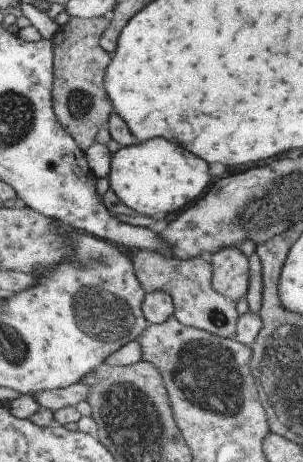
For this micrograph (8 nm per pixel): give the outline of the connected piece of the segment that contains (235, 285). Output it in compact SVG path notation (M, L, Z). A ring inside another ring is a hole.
M227 247L212 255L213 289L236 303L248 295L249 259L239 247Z

